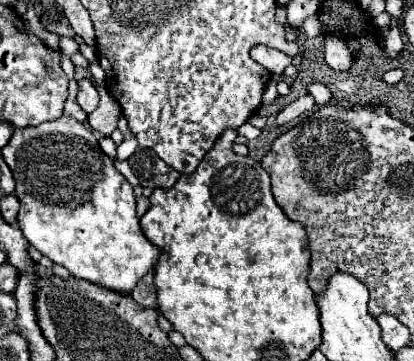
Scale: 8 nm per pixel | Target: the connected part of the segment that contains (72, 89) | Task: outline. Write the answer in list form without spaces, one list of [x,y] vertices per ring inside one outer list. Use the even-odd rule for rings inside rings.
[[[75,79],[69,81],[69,95],[64,104],[63,115],[75,118],[79,122],[84,122],[88,114],[84,112],[76,102],[78,91],[77,81]]]

